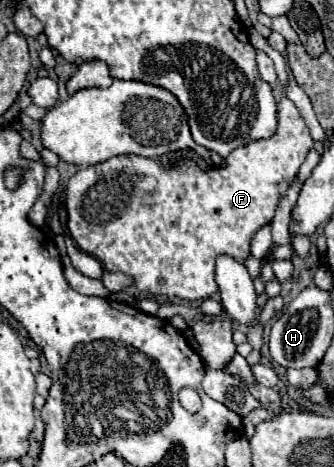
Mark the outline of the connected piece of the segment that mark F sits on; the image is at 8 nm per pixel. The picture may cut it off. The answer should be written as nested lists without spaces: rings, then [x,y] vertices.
[[[248,29],[250,43],[254,49],[266,53],[276,67],[278,73],[278,87],[276,87],[276,101],[278,101],[278,131],[270,139],[252,141],[246,147],[234,149],[222,165],[200,169],[194,159],[180,157],[170,161],[170,165],[140,157],[140,155],[118,155],[104,163],[78,169],[68,181],[68,229],[72,239],[78,247],[96,257],[106,271],[120,271],[132,277],[134,285],[152,295],[166,295],[178,297],[184,301],[200,301],[208,299],[218,291],[214,279],[216,257],[230,255],[236,261],[244,263],[250,255],[250,241],[252,235],[268,225],[276,213],[276,201],[284,195],[284,189],[292,185],[300,165],[304,163],[308,151],[314,147],[314,139],[308,133],[308,127],[296,109],[296,105],[286,97],[288,85],[288,71],[284,57],[274,51],[268,41],[254,29]]]

